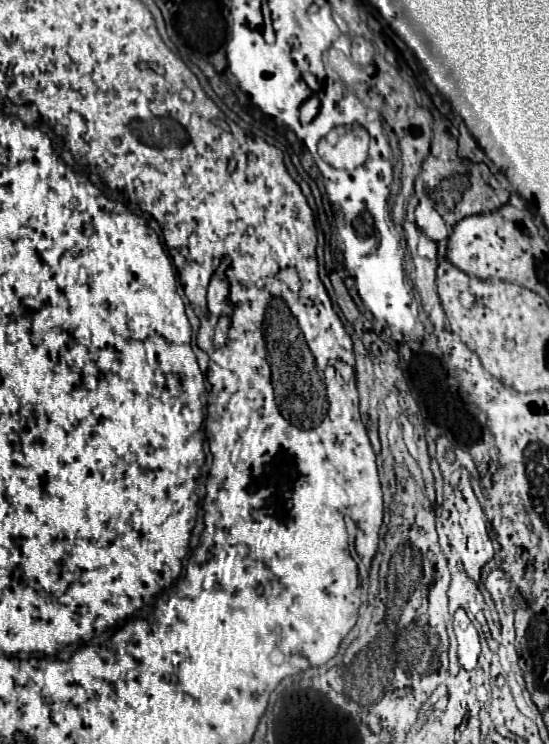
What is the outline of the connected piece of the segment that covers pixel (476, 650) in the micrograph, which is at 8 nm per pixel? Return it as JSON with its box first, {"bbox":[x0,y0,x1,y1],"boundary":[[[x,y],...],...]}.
{"bbox":[454,609,480,669],"boundary":[[[464,609],[454,611],[454,633],[458,639],[458,659],[464,669],[474,669],[478,655],[480,655],[480,641],[478,631],[474,629],[472,621],[468,619]]]}

